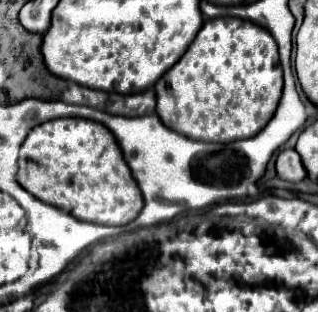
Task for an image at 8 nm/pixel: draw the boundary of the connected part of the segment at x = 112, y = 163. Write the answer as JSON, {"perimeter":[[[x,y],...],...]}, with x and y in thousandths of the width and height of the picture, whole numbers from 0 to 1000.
{"perimeter":[[[198,375],[116,401],[66,465],[53,574],[72,606],[85,606],[135,651],[211,670],[211,683],[223,683],[230,696],[305,721],[399,721],[443,683],[456,657],[443,606],[431,599],[431,580],[418,574],[412,542],[393,522],[381,471],[368,465],[355,426],[324,394],[286,381]]]}

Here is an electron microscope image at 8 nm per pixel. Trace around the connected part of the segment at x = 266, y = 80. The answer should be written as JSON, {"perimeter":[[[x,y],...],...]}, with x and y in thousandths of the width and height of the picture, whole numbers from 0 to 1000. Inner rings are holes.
{"perimeter":[[[651,61],[582,176],[487,266],[494,369],[544,420],[670,458],[808,433],[858,375],[890,285],[871,138],[827,87],[745,61]]]}

